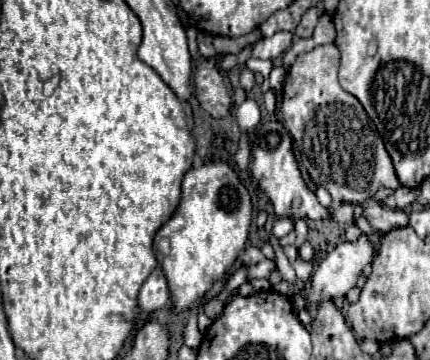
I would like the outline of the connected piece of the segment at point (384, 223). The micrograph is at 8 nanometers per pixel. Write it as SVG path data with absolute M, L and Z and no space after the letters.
M378 191L363 204L365 217L371 226L381 233L387 233L391 229L407 226L408 215L399 209L386 210L378 207L378 195L383 195L383 191Z

